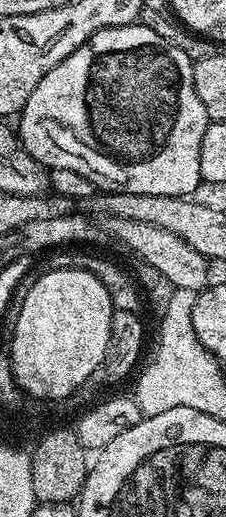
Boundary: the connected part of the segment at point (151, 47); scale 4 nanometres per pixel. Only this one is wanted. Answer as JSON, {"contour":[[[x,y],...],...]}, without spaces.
{"contour":[[[134,23],[127,26],[101,29],[91,35],[77,50],[71,51],[55,67],[51,67],[47,75],[39,80],[39,87],[31,91],[31,99],[21,109],[19,114],[19,136],[21,145],[46,170],[66,169],[83,175],[93,184],[94,190],[102,193],[134,193],[135,195],[171,195],[172,197],[189,197],[197,188],[202,188],[203,182],[199,175],[199,147],[203,147],[203,131],[207,131],[210,119],[203,103],[199,103],[199,95],[193,82],[193,63],[187,54],[179,51],[163,35],[155,35],[145,25]]]}

